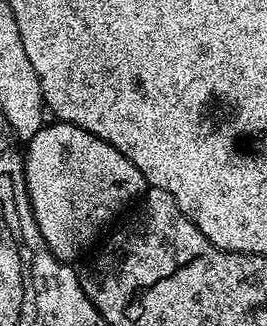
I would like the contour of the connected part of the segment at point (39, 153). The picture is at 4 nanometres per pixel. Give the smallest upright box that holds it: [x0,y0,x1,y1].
[24,121,147,259]

